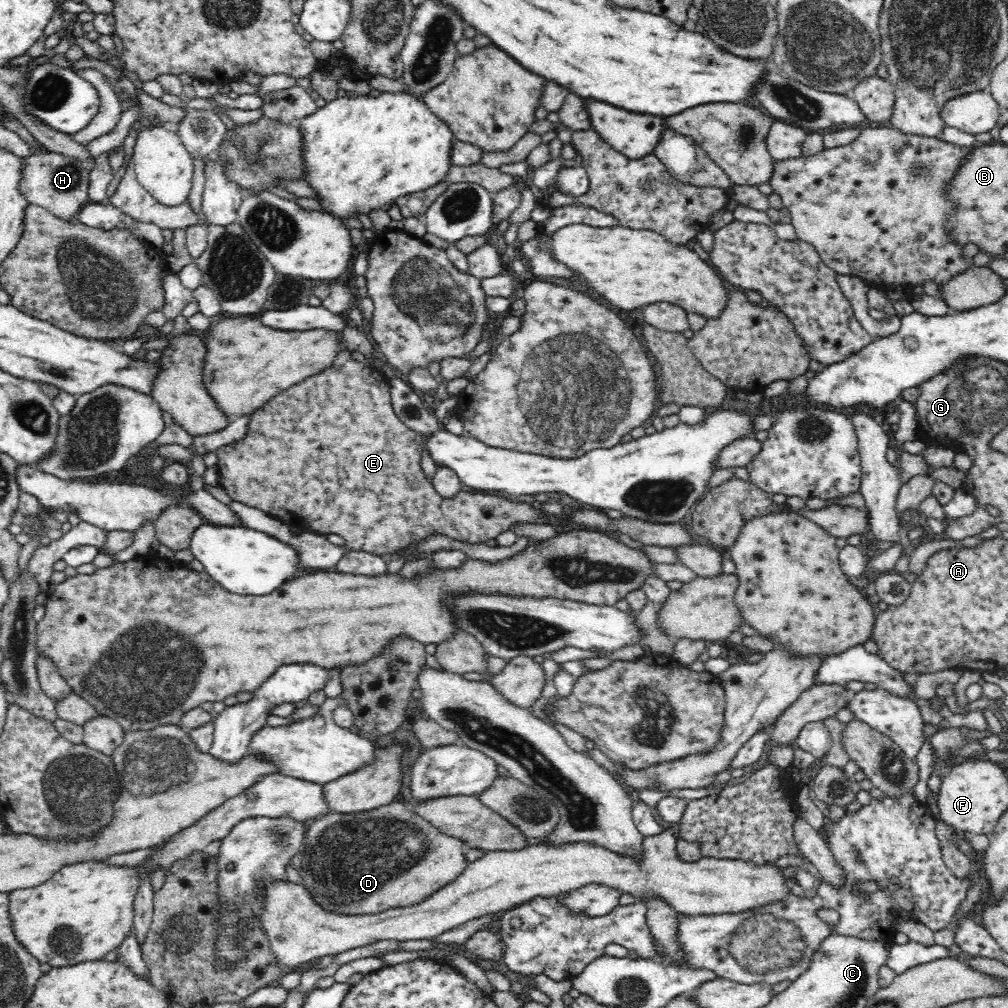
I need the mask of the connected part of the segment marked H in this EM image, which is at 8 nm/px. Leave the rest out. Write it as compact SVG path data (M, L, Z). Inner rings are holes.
M48 150L34 153L25 160L21 191L30 204L45 208L61 220L70 221L82 211L82 208L92 202L88 194L90 173L89 163L82 162L80 158L64 156Z

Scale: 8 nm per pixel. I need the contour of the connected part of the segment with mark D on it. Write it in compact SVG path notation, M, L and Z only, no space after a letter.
M395 800L358 814L330 812L314 819L305 832L301 866L297 871L301 884L323 910L344 915L382 914L392 908L418 906L438 889L456 880L468 865L464 857L465 846L460 839L448 836L416 814L411 803Z

